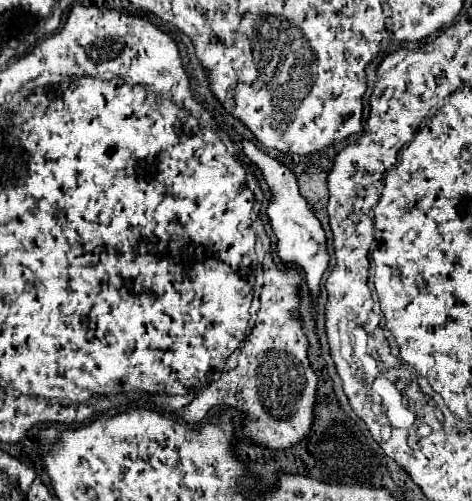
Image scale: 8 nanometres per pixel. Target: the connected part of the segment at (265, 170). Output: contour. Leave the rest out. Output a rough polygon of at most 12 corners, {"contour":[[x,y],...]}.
{"contour":[[244,139],[272,191],[270,225],[312,301],[328,267],[324,229],[296,175]]}

